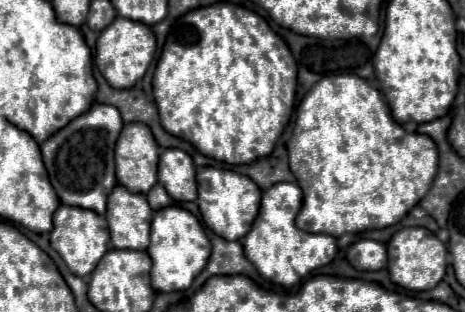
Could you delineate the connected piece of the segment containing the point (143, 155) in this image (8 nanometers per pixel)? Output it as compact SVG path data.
M124 124L116 144L116 176L130 192L146 194L158 180L158 144L146 124Z

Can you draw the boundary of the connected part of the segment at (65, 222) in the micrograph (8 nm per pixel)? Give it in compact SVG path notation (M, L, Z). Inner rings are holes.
M62 204L58 212L54 212L54 228L50 232L50 244L62 256L62 260L66 262L72 274L88 276L96 268L98 260L106 254L108 244L110 244L110 232L106 228L106 218L96 212L84 210L84 208Z

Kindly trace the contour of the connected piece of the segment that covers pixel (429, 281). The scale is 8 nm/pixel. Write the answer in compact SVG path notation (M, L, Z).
M402 228L388 242L388 272L406 290L432 290L446 274L446 246L428 228Z

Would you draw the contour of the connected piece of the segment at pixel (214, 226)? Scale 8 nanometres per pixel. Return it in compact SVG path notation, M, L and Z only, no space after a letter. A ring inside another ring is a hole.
M200 168L198 170L198 206L204 224L226 240L242 240L252 228L260 212L262 192L250 176L238 174L228 168Z

